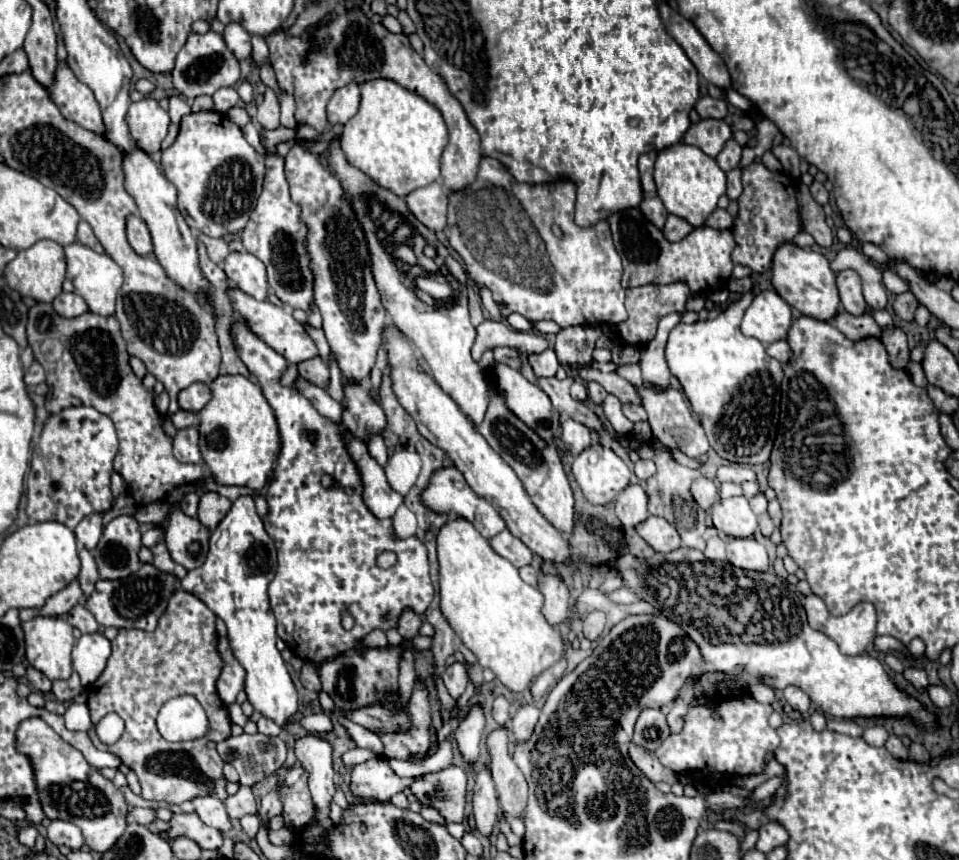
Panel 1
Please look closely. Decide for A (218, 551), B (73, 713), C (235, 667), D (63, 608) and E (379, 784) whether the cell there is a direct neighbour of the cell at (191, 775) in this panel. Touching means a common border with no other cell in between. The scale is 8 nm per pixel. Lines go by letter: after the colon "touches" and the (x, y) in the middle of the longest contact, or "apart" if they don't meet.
A: touches (200, 600)
B: touches (89, 716)
C: touches (220, 673)
D: apart
E: apart

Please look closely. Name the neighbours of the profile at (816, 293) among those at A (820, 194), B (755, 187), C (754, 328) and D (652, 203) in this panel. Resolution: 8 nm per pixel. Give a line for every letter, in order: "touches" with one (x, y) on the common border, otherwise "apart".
A: apart
B: touches (775, 254)
C: touches (780, 297)
D: apart

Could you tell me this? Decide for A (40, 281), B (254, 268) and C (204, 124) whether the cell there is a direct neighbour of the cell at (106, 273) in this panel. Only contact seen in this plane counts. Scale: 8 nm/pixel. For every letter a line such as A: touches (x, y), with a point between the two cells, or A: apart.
A: touches (66, 261)
B: apart
C: apart

